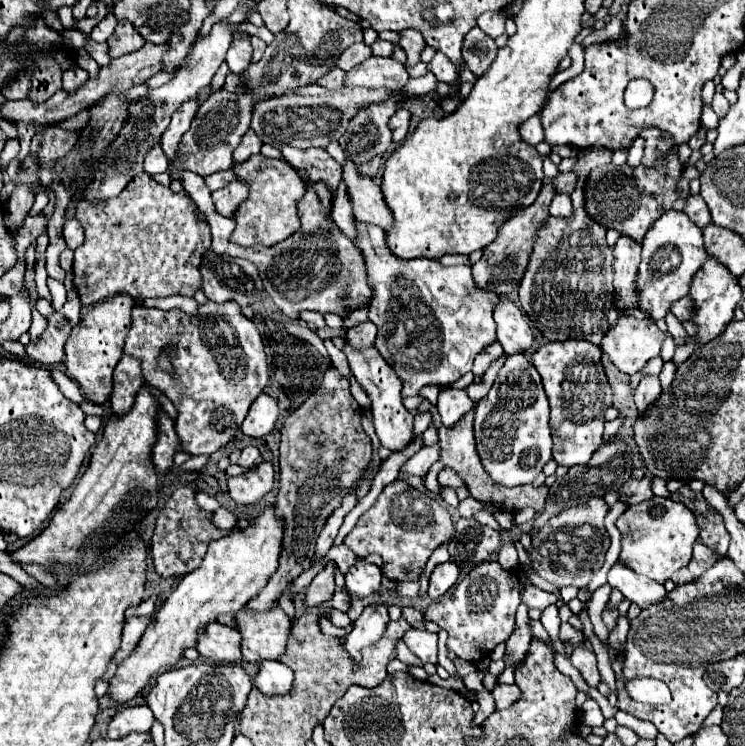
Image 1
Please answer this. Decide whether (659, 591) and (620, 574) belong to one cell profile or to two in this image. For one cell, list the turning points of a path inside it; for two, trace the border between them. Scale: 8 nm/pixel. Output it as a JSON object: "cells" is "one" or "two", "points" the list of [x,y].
{"cells":"one","points":[[640,585]]}

